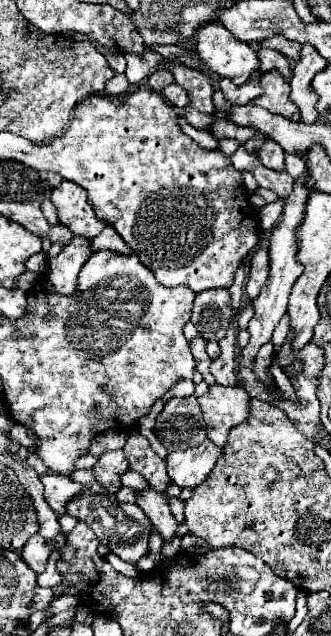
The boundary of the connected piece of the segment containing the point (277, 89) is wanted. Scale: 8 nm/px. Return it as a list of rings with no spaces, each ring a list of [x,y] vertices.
[[[271,70],[261,74],[259,80],[263,94],[255,98],[255,106],[269,110],[271,114],[283,114],[291,122],[299,122],[299,108],[289,98],[289,82],[279,74],[279,70]]]

